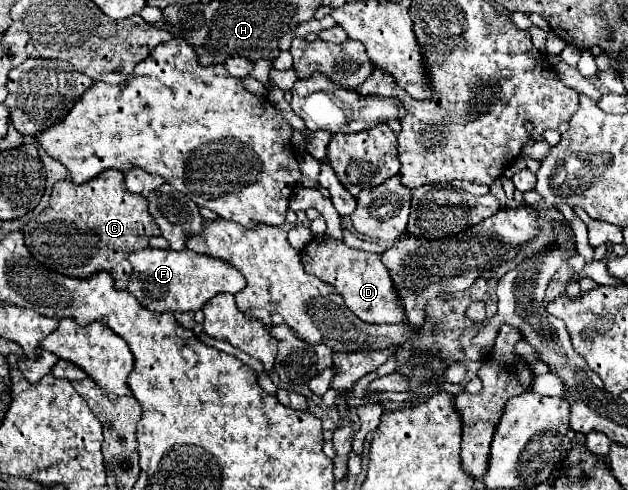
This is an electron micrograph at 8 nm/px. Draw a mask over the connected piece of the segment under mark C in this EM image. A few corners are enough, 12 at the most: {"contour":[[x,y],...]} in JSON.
{"contour":[[123,173],[55,183],[23,227],[39,263],[103,269],[127,289],[129,253],[159,233]]}

